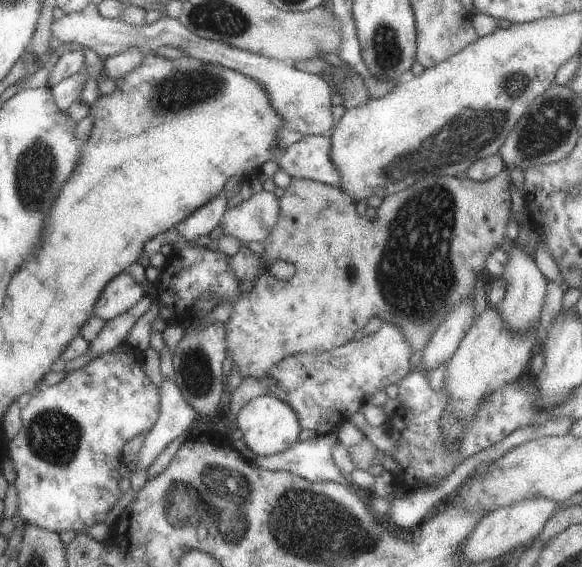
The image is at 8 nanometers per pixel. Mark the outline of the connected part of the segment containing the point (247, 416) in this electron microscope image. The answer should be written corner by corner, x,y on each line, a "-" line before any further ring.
260,395
250,399
231,419
233,427
241,432
241,440
246,448
258,456
281,453
294,441
300,439
300,427
294,411
285,402
268,395

